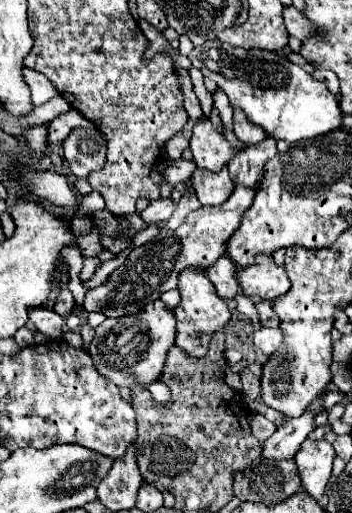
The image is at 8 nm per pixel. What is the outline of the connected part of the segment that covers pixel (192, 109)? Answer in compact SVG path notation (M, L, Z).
M184 69L178 71L178 79L180 79L180 87L182 87L182 93L184 93L184 107L186 107L186 113L190 119L200 119L202 117L202 109L200 109L200 103L198 103L198 97L194 95L192 91L192 83L190 83L190 77Z

